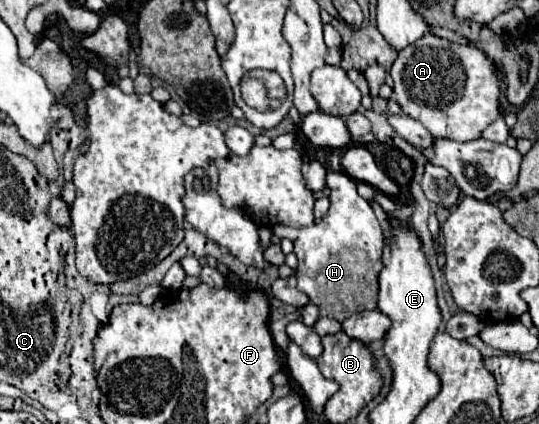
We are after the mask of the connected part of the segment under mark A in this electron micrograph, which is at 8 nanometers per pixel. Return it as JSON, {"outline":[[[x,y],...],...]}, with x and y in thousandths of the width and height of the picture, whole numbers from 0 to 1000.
{"outline":[[[788,83],[766,111],[740,125],[722,172],[729,182],[729,229],[744,257],[781,285],[803,323],[874,333],[929,271],[922,158],[896,120],[874,106]]]}

